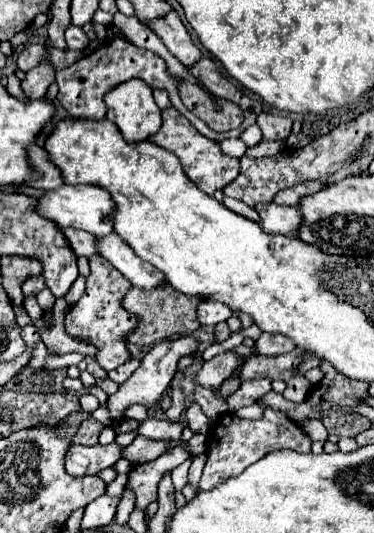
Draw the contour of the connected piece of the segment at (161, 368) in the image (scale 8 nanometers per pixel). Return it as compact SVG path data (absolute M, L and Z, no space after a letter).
M183 336L183 338L175 338L175 340L163 340L163 342L155 344L155 346L145 354L145 358L141 360L141 366L131 374L131 378L129 378L127 382L123 382L123 384L119 386L119 390L117 390L113 396L109 396L107 408L109 408L111 420L123 418L125 408L129 408L131 404L143 404L145 408L155 406L155 404L161 400L161 396L165 394L169 382L173 380L173 376L175 376L175 372L177 372L177 362L179 362L179 358L195 354L197 348L199 348L199 344L201 344L201 342L199 342L197 338L193 338L193 336Z

